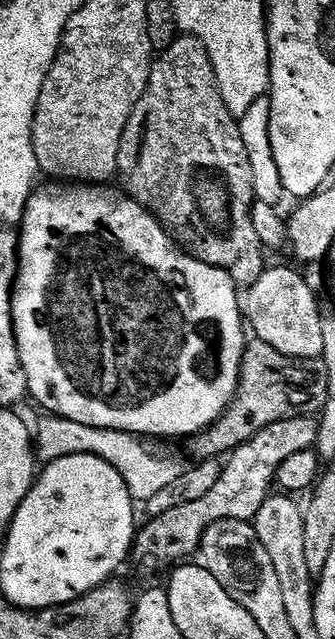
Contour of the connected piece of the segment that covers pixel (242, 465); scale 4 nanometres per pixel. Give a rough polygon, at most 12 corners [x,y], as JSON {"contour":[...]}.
{"contour":[[318,418],[261,429],[205,497],[138,528],[143,571],[182,564],[211,523],[254,520]]}

